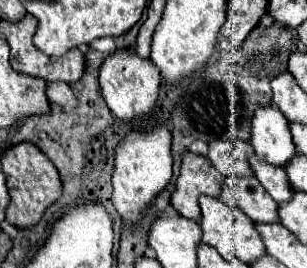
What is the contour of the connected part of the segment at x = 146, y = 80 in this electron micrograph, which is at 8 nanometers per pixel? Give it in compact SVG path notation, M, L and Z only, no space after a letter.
M127 49L127 51L115 51L105 59L105 63L101 65L99 85L111 113L123 123L131 123L133 119L139 119L155 109L161 79L159 69L151 63L151 59L139 59L133 53L133 49Z

